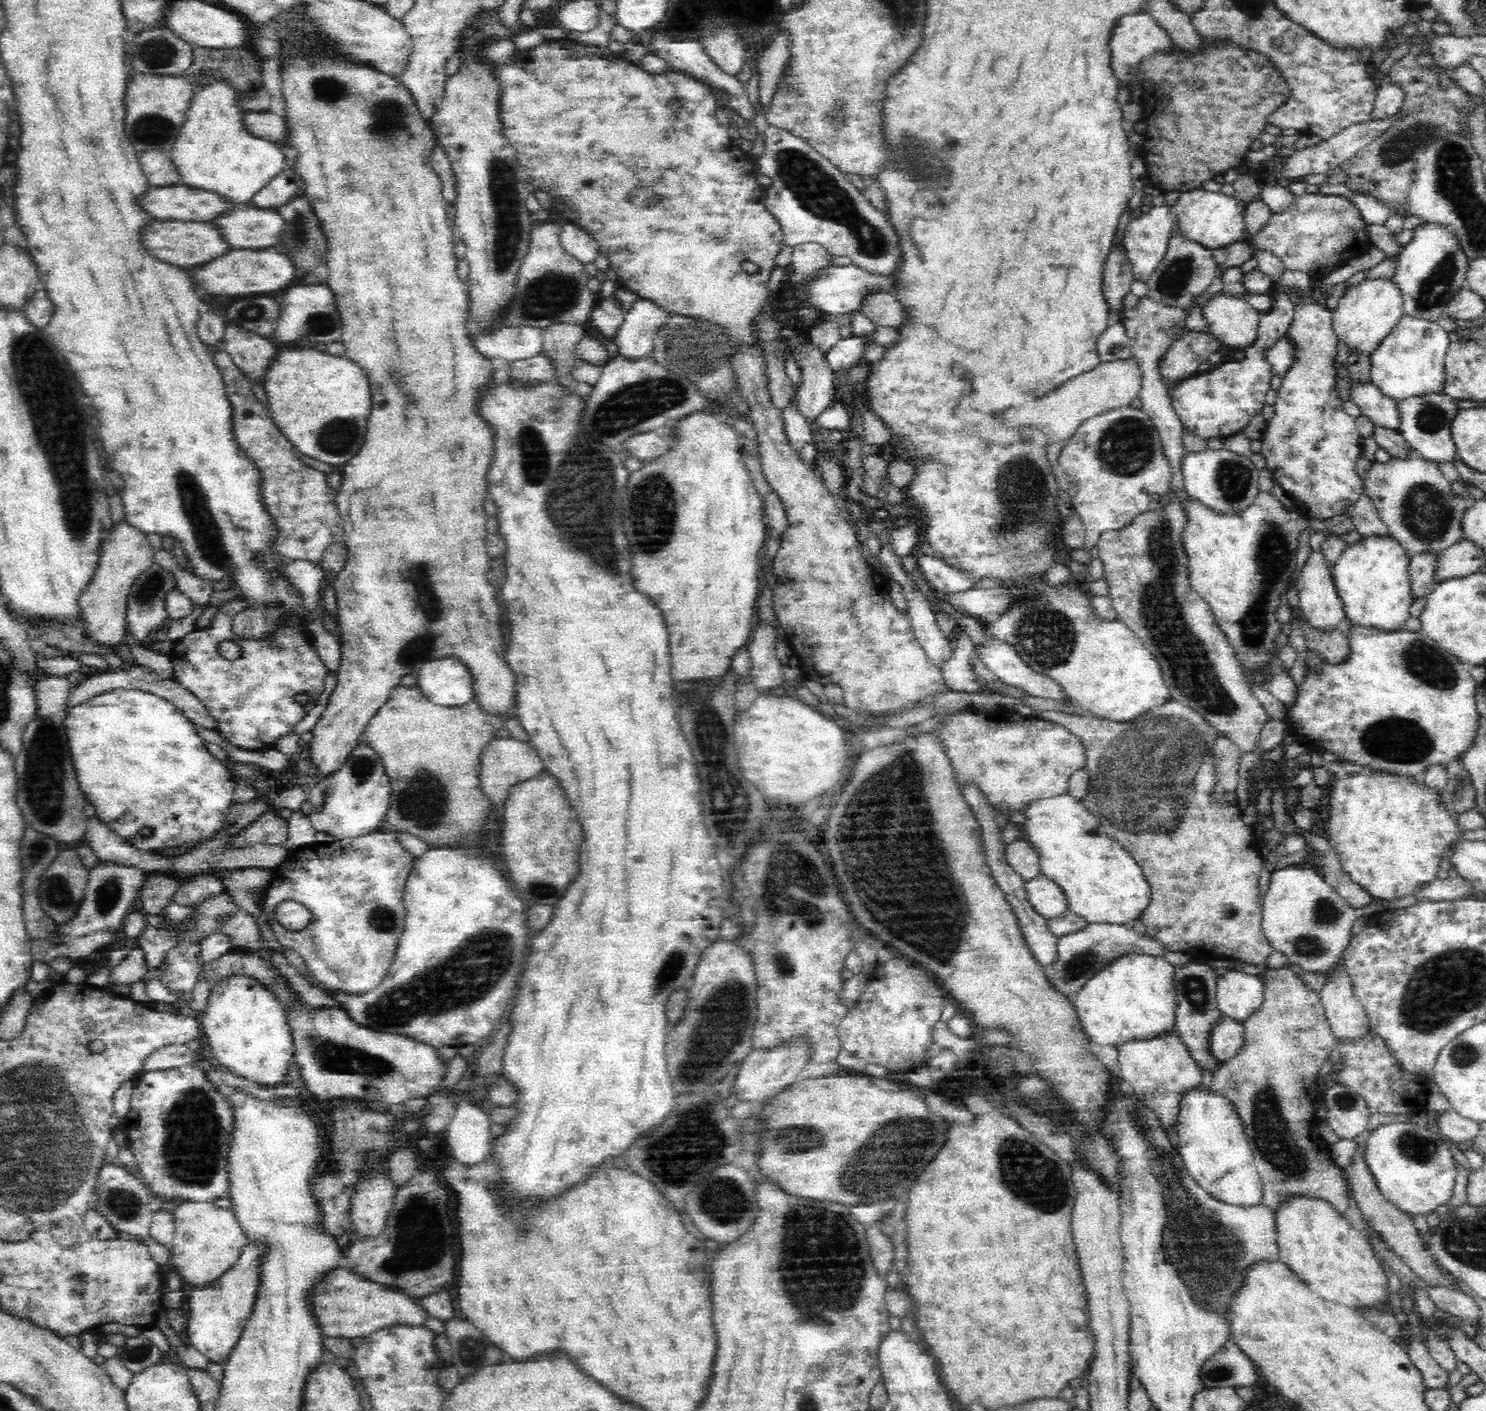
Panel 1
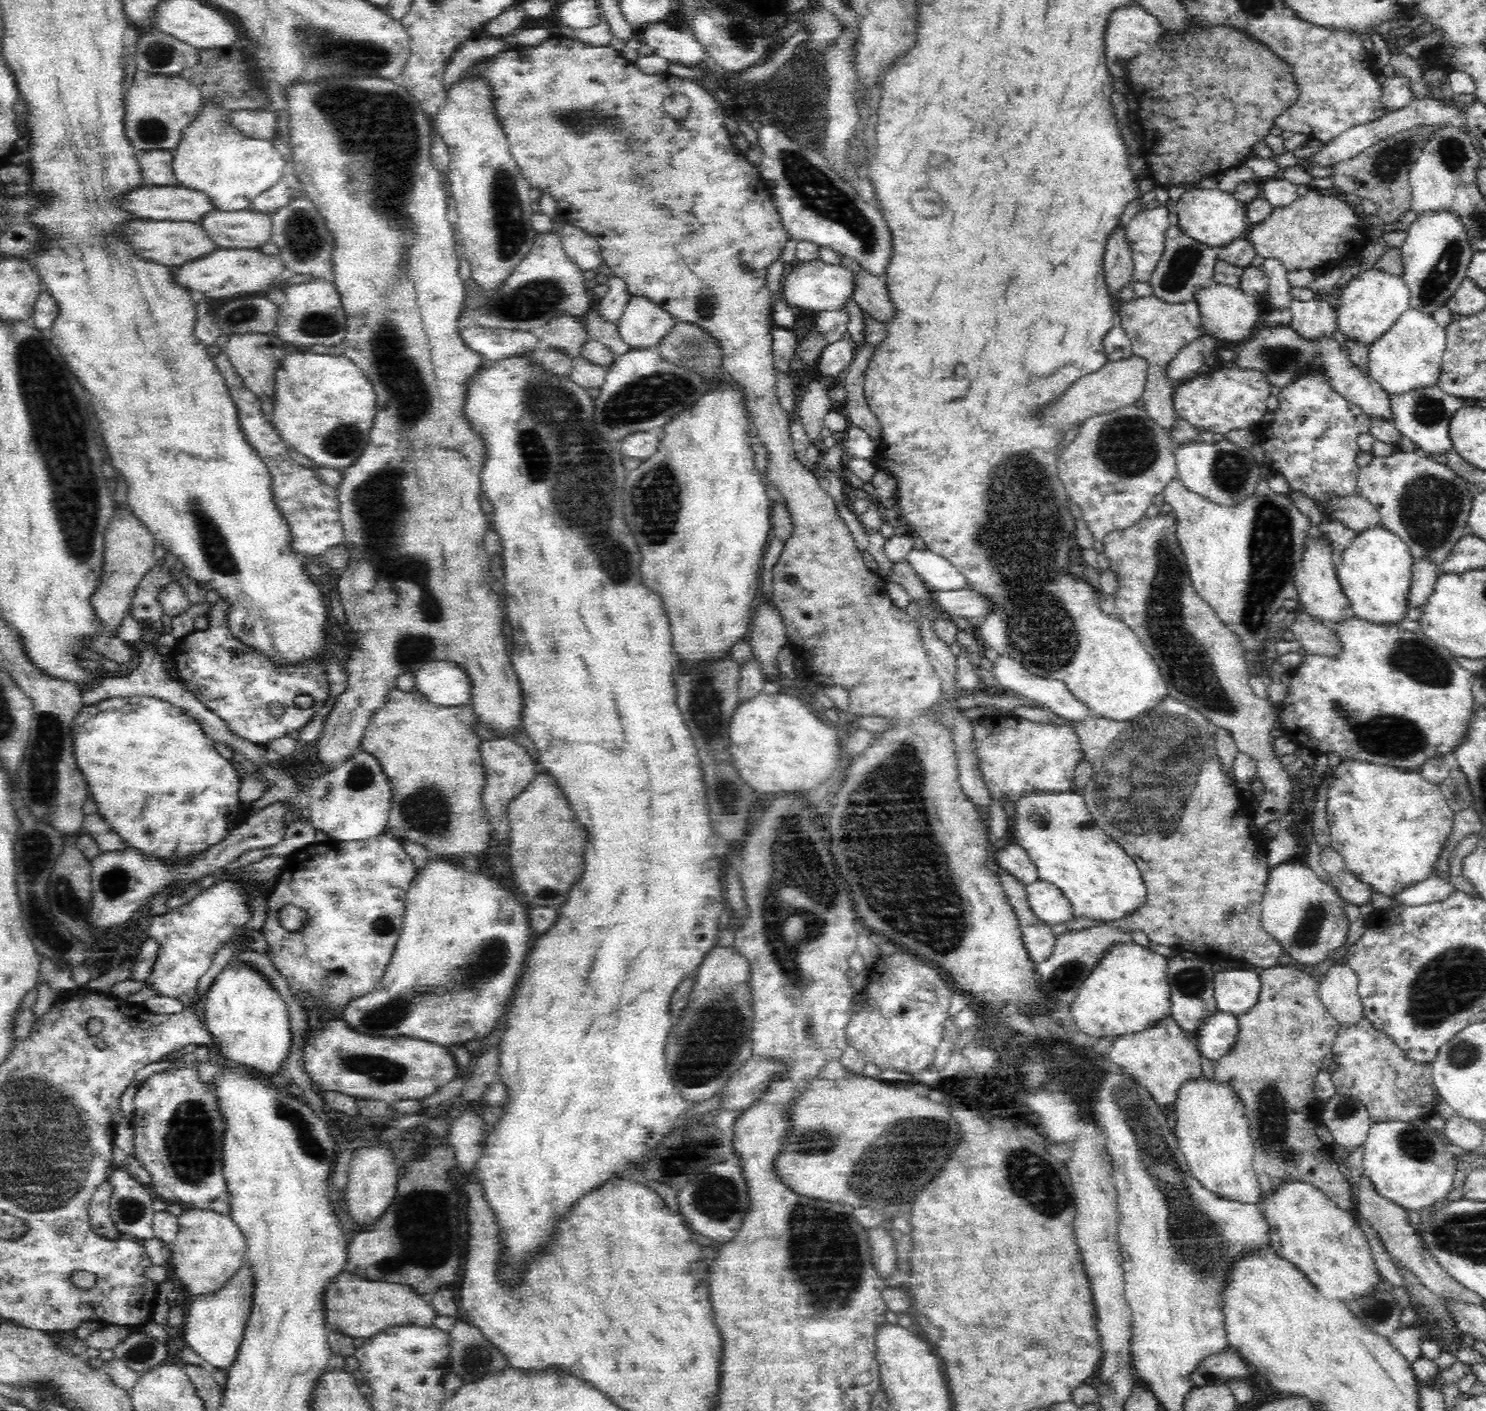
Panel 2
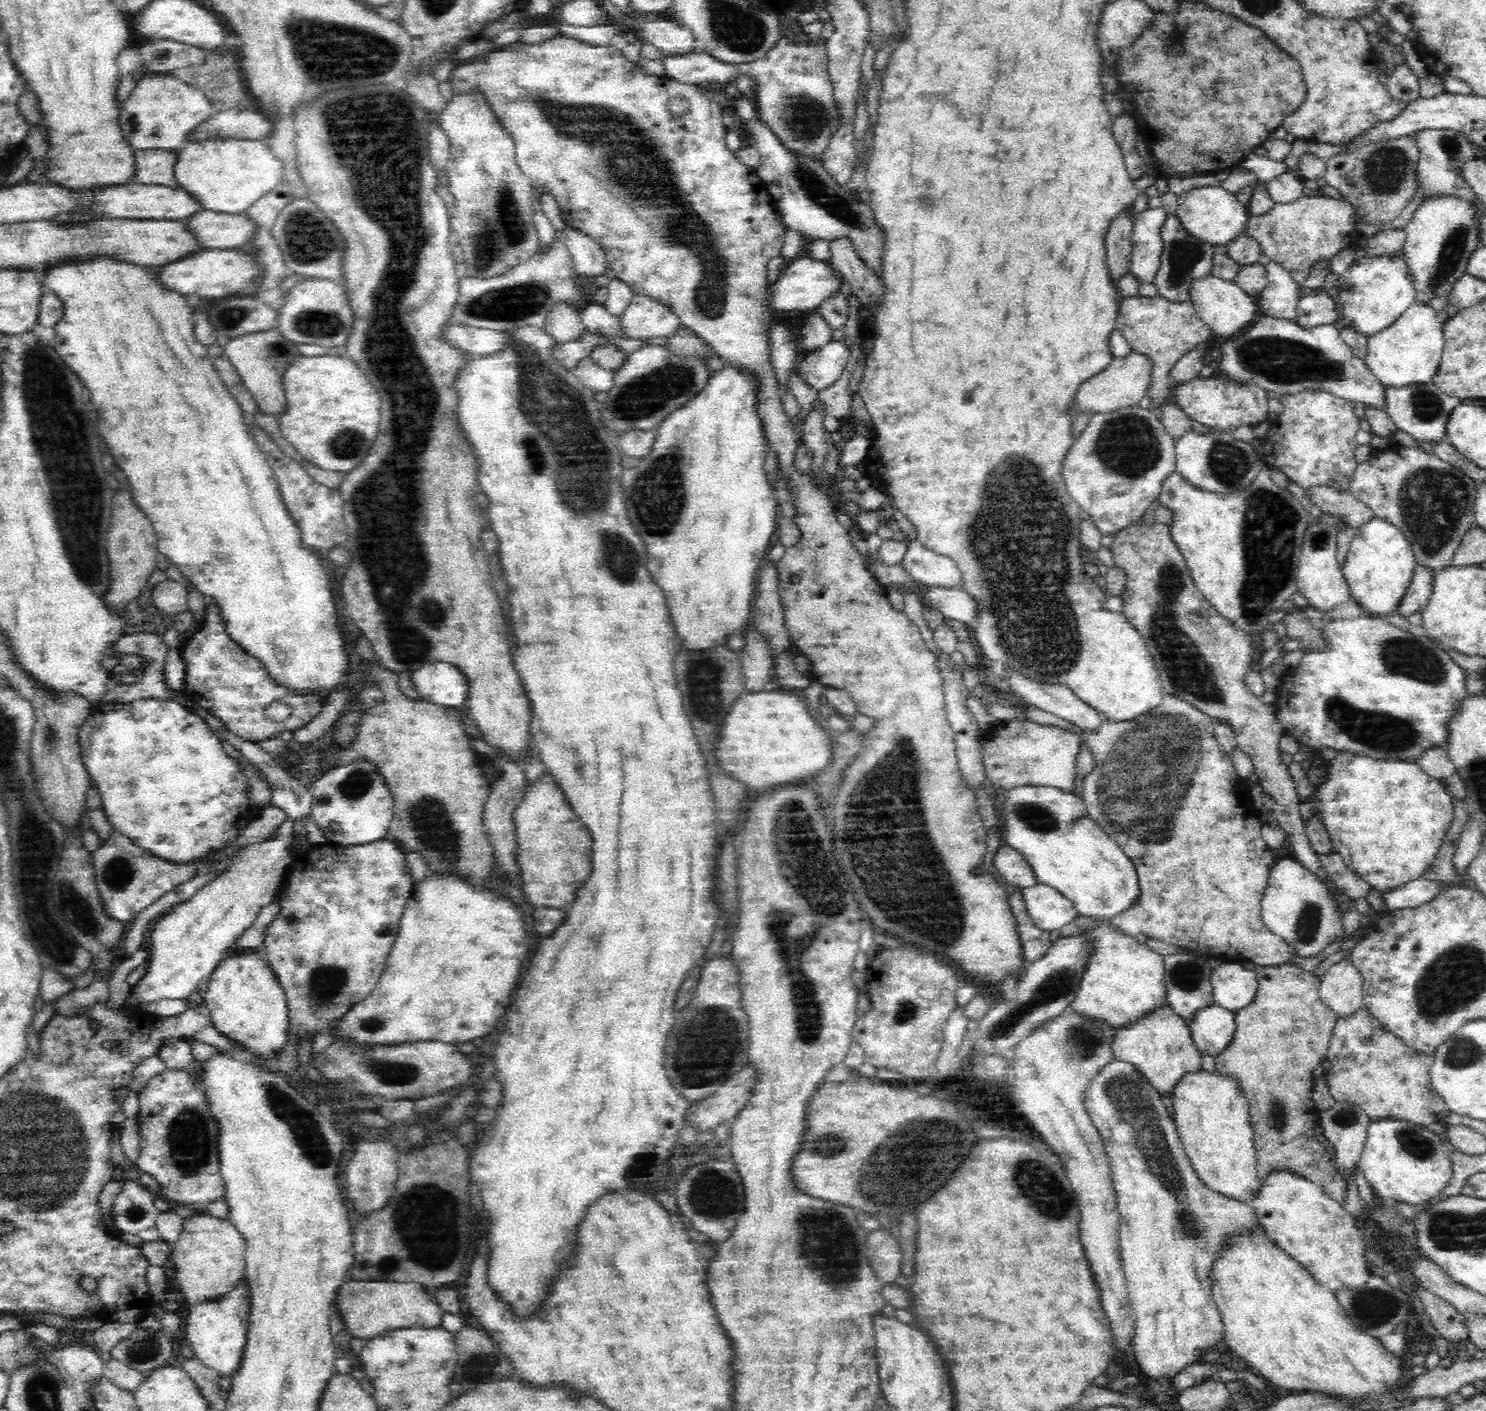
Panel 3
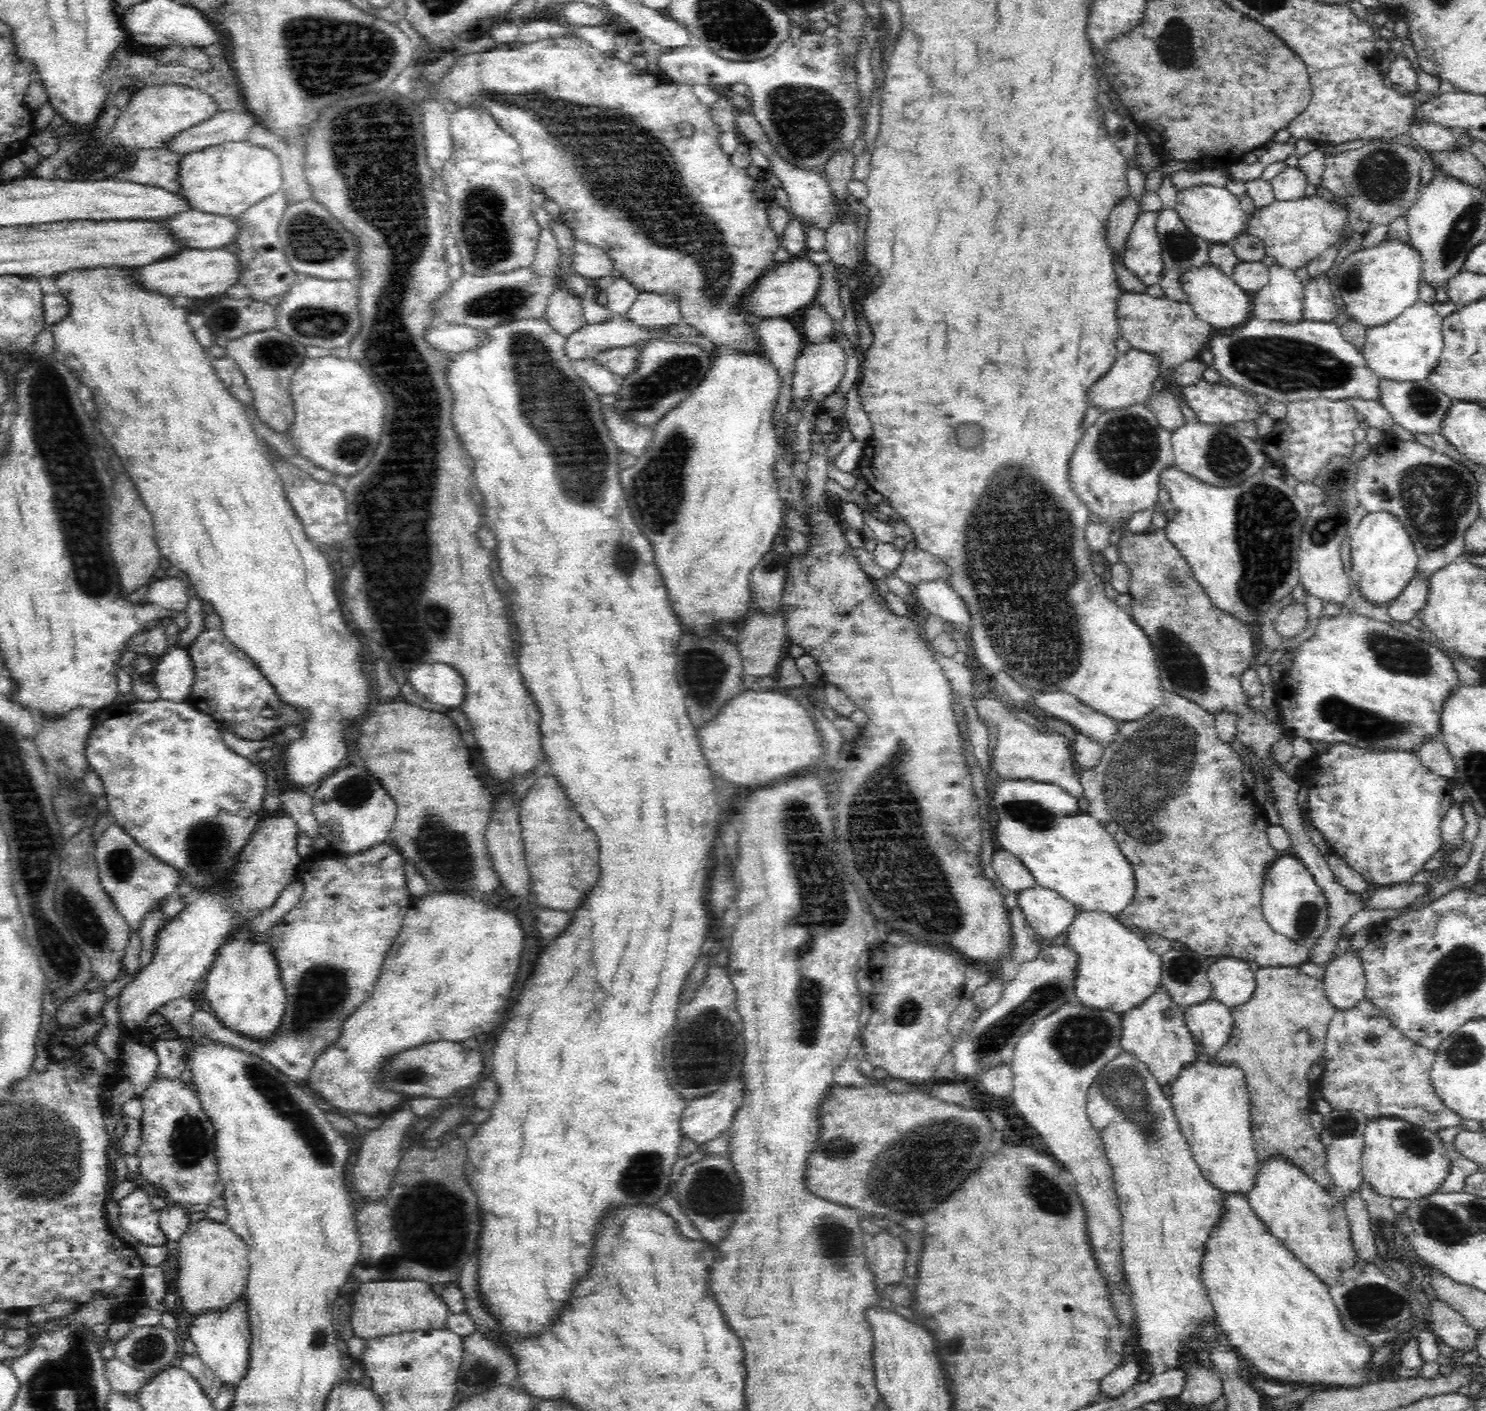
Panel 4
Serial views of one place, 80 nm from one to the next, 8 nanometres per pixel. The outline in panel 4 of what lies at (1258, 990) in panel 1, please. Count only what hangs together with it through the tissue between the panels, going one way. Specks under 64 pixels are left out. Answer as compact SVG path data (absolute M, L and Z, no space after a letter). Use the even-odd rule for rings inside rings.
M1235 956L1216 957L1208 969L1208 981L1213 990L1211 996L1230 1008L1250 1000L1256 980L1248 963Z

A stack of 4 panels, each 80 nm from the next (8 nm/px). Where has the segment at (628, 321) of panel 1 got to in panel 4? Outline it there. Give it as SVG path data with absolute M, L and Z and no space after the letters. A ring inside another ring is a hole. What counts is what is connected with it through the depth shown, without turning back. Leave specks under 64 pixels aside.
M641 292L628 311L627 317L648 328L678 326L683 322L680 312L680 297L674 293Z

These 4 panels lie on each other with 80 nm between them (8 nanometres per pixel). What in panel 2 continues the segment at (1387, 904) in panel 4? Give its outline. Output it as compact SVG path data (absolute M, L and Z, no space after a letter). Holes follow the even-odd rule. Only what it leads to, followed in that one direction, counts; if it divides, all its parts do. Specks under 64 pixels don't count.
M1430 877L1427 880L1414 882L1412 885L1400 889L1400 893L1393 895L1391 899L1396 900L1398 905L1420 906L1421 904L1444 900L1455 889L1446 879Z

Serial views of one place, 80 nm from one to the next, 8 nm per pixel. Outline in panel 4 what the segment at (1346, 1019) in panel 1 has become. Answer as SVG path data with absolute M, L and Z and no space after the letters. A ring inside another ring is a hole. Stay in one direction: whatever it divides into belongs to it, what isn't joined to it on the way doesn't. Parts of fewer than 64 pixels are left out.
M1347 948L1326 966L1324 988L1328 1002L1337 1010L1352 1008L1365 997L1366 973L1359 951Z

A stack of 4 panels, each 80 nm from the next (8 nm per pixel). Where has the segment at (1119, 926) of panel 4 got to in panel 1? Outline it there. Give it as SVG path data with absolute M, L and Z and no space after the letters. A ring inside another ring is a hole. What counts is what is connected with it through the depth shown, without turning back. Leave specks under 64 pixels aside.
M1130 953L1115 958L1108 966L1104 966L1090 981L1077 992L1072 999L1076 1017L1084 1027L1084 1033L1092 1042L1098 1044L1122 1045L1123 1042L1147 1040L1160 1033L1170 1032L1175 1028L1176 991L1173 981L1174 966L1163 956L1153 957L1151 954Z

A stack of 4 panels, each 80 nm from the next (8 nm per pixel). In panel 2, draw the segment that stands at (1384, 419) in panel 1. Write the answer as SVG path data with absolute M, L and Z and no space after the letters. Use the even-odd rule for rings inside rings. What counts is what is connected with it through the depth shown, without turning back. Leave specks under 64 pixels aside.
M1260 322L1247 338L1236 342L1234 353L1236 353L1236 358L1232 360L1231 366L1260 371L1266 377L1270 387L1277 386L1282 390L1294 382L1300 374L1320 371L1331 382L1332 389L1351 404L1358 404L1363 412L1371 416L1381 416L1386 420L1392 420L1390 394L1373 380L1369 371L1364 371L1350 361L1349 352L1332 334L1324 334L1319 338L1303 338L1301 334L1293 330L1291 324Z

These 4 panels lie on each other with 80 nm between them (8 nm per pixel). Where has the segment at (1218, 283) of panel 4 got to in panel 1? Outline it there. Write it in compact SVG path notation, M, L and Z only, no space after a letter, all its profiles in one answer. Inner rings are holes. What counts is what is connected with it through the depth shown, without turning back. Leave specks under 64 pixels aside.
M1223 290L1207 299L1201 307L1207 331L1214 338L1237 349L1249 348L1258 336L1261 312L1240 295Z

